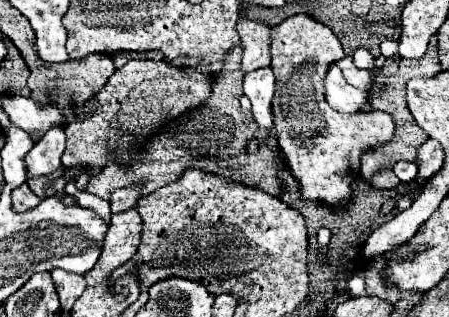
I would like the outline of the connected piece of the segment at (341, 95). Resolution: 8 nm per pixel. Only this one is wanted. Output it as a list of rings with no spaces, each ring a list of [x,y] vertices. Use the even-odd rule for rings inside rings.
[[[335,64],[329,66],[329,74],[325,74],[323,86],[325,86],[325,100],[337,112],[357,112],[367,102],[367,94],[349,86]]]

